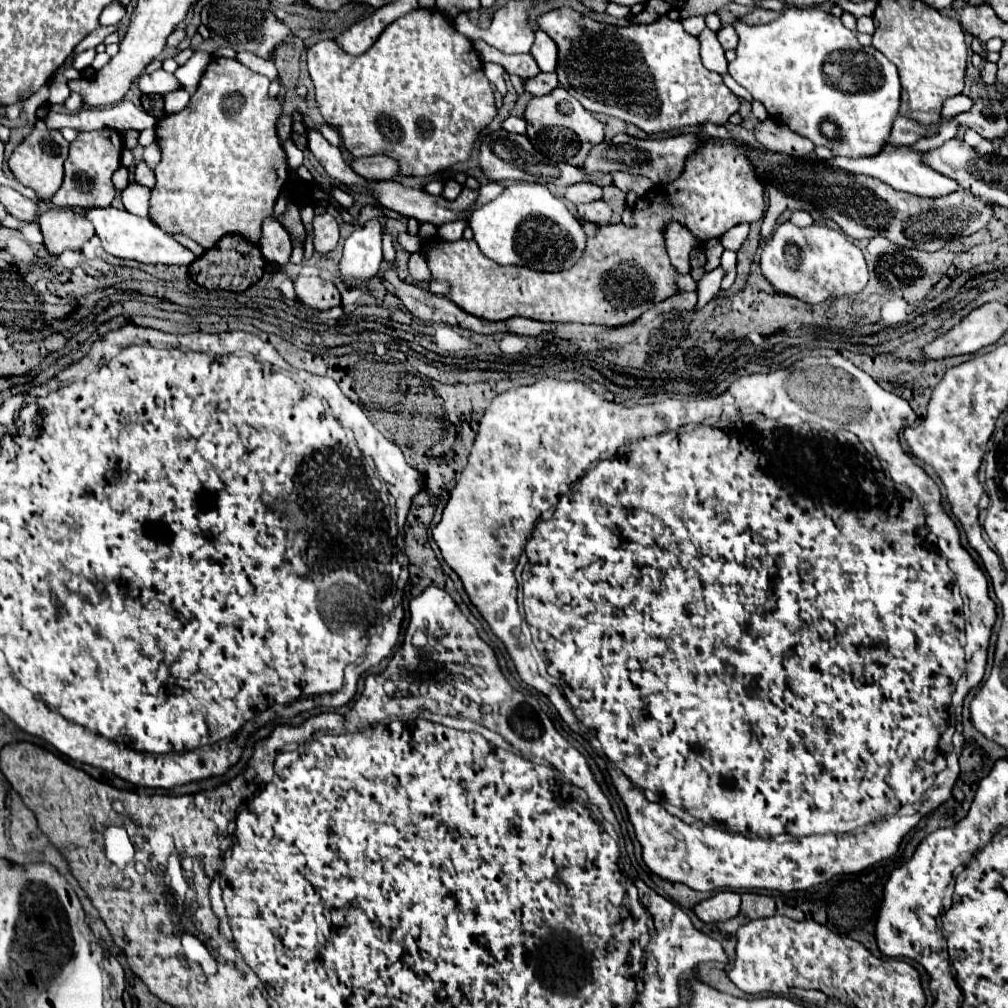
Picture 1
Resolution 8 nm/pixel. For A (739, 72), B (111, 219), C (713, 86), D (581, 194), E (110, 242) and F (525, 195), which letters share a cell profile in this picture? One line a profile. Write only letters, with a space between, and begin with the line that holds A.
A
B E
C
D
F

